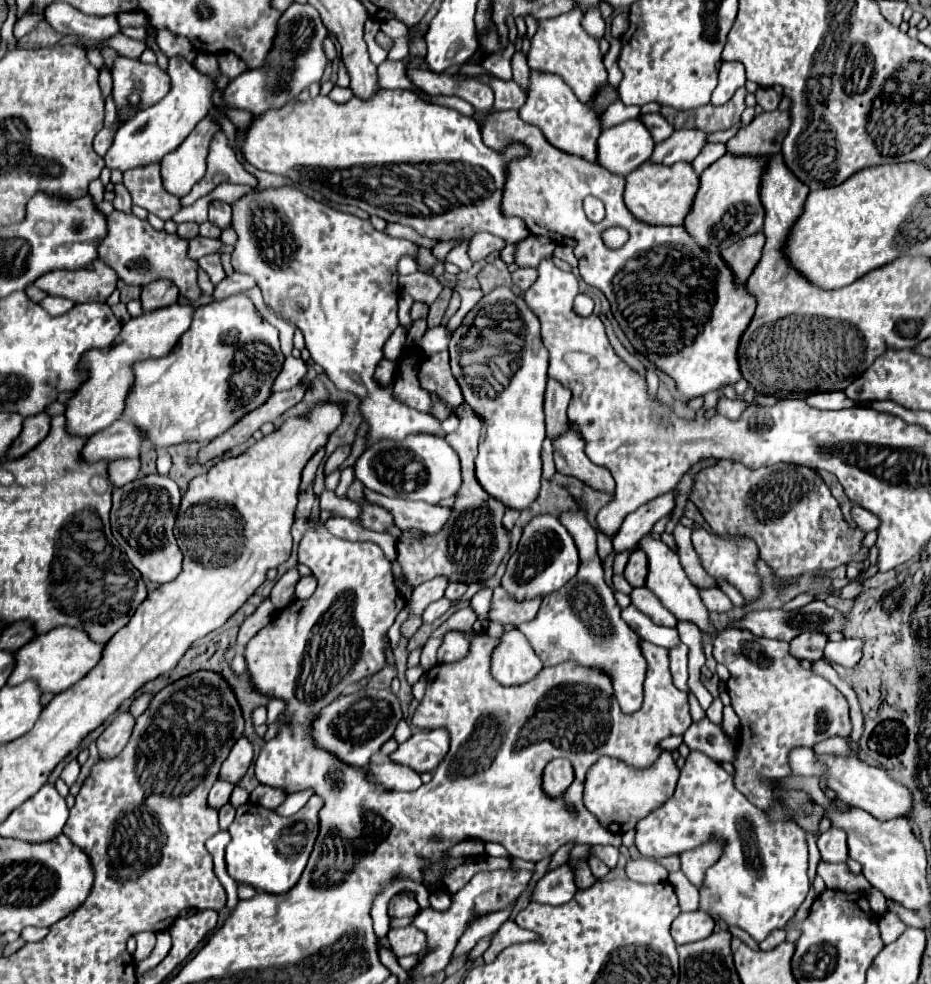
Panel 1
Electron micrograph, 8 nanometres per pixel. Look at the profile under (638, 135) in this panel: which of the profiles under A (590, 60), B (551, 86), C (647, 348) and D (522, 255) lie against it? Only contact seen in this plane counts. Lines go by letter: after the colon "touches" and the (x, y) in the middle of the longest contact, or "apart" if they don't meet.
A: apart
B: touches (596, 146)
C: touches (608, 170)
D: apart

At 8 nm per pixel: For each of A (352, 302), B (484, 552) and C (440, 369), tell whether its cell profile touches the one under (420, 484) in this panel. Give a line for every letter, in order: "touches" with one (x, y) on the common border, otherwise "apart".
A: touches (405, 437)
B: touches (459, 462)
C: apart

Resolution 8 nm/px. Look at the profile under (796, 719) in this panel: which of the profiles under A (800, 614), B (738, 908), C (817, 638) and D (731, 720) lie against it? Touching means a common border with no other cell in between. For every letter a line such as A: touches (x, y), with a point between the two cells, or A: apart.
A: touches (758, 635)
B: touches (746, 797)
C: touches (791, 653)
D: touches (737, 718)

